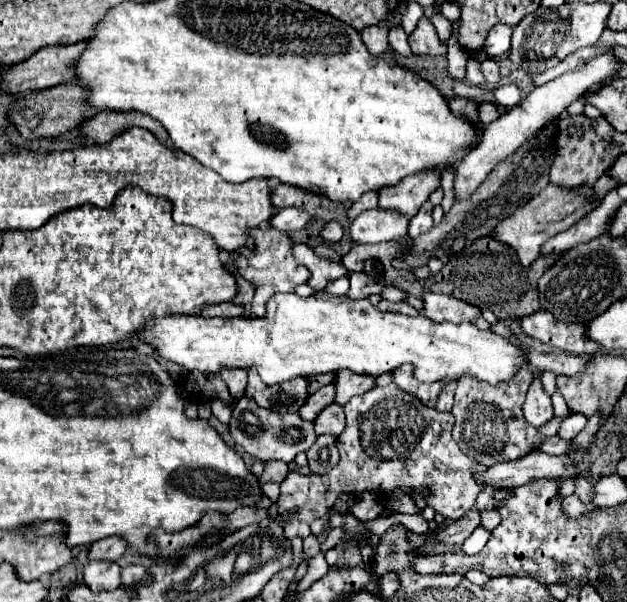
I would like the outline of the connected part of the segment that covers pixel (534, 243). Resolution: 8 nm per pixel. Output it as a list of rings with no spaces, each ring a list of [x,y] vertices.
[[[548,185],[536,197],[532,197],[532,201],[528,201],[528,205],[524,205],[522,209],[516,209],[516,213],[512,213],[512,217],[506,217],[504,221],[500,221],[500,225],[496,229],[492,229],[492,233],[488,233],[488,237],[496,237],[500,243],[512,247],[518,253],[518,259],[524,265],[530,265],[540,255],[540,247],[552,235],[566,231],[572,223],[576,223],[586,213],[590,213],[592,207],[586,201],[586,197],[588,197],[588,189],[566,191],[566,189],[558,189],[556,185]]]

